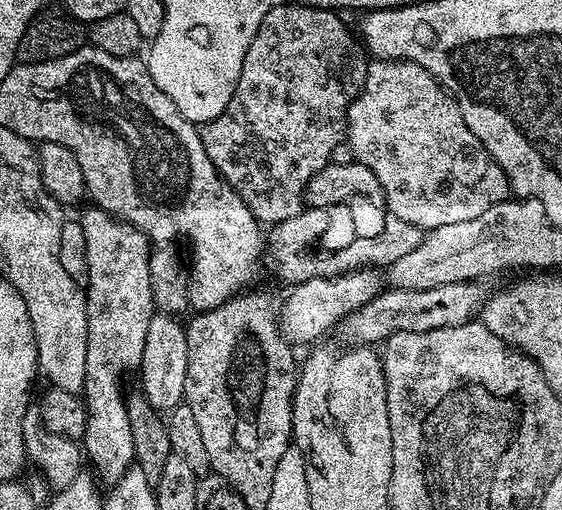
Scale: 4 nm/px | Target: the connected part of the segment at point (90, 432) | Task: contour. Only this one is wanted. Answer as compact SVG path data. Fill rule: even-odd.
M91 208L78 218L86 234L86 301L88 339L86 340L86 380L82 397L88 409L82 450L92 461L91 473L105 487L112 487L133 465L135 450L127 416L124 373L135 371L146 348L146 328L154 313L150 280L149 235L136 226L112 217L105 210Z

